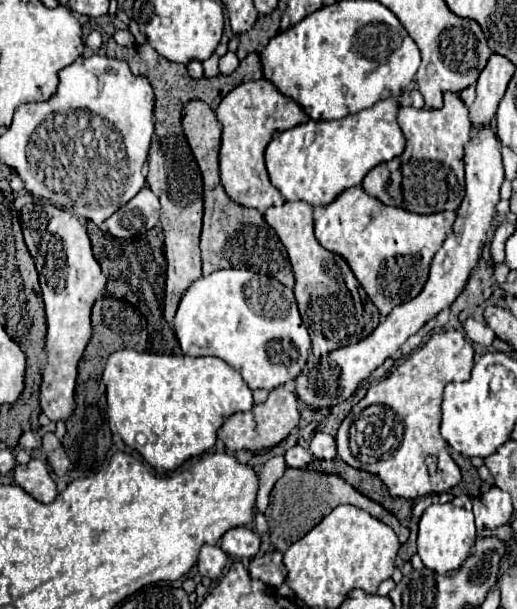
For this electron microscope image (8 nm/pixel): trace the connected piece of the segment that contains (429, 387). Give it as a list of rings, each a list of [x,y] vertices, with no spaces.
[[[447,330],[433,334],[423,348],[407,356],[385,380],[371,384],[365,398],[351,408],[343,418],[335,442],[339,458],[351,468],[371,472],[383,480],[391,496],[399,498],[421,498],[427,494],[439,494],[451,490],[461,480],[461,470],[449,454],[449,444],[439,434],[441,424],[441,400],[443,388],[453,380],[469,380],[474,366],[474,349],[471,340],[460,330]]]

